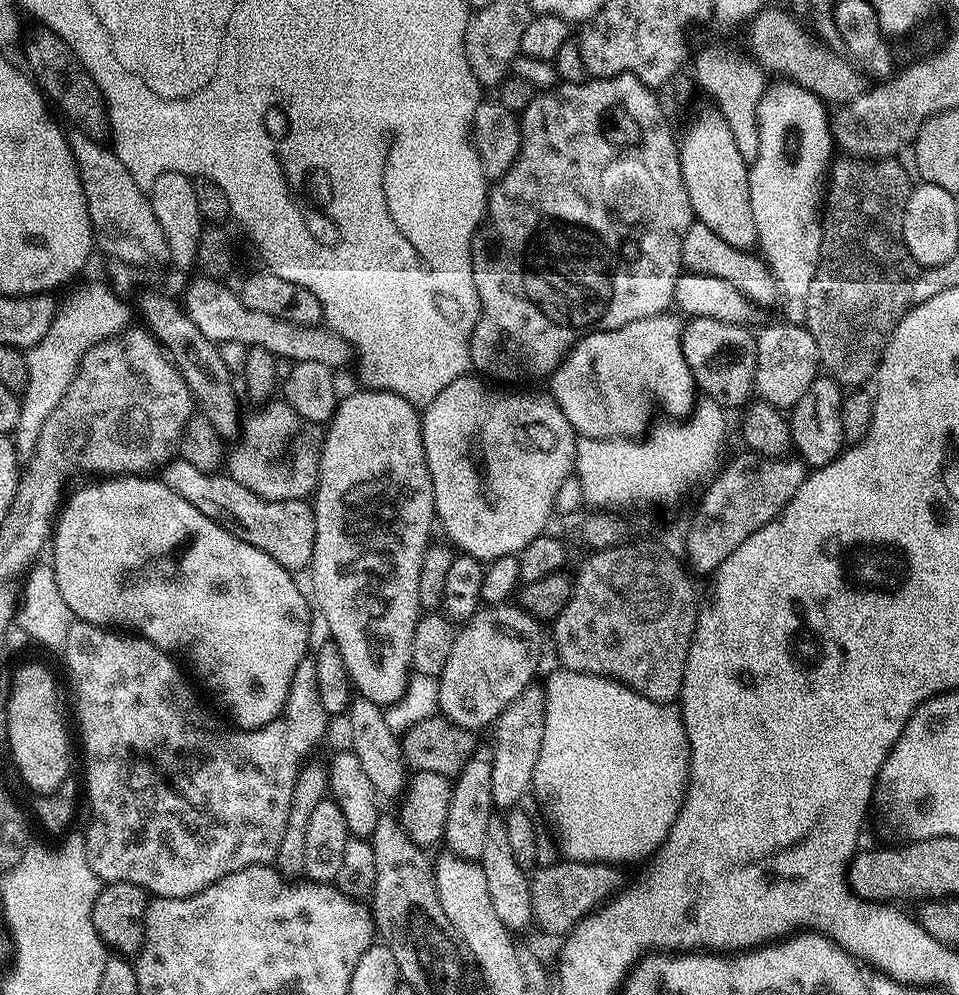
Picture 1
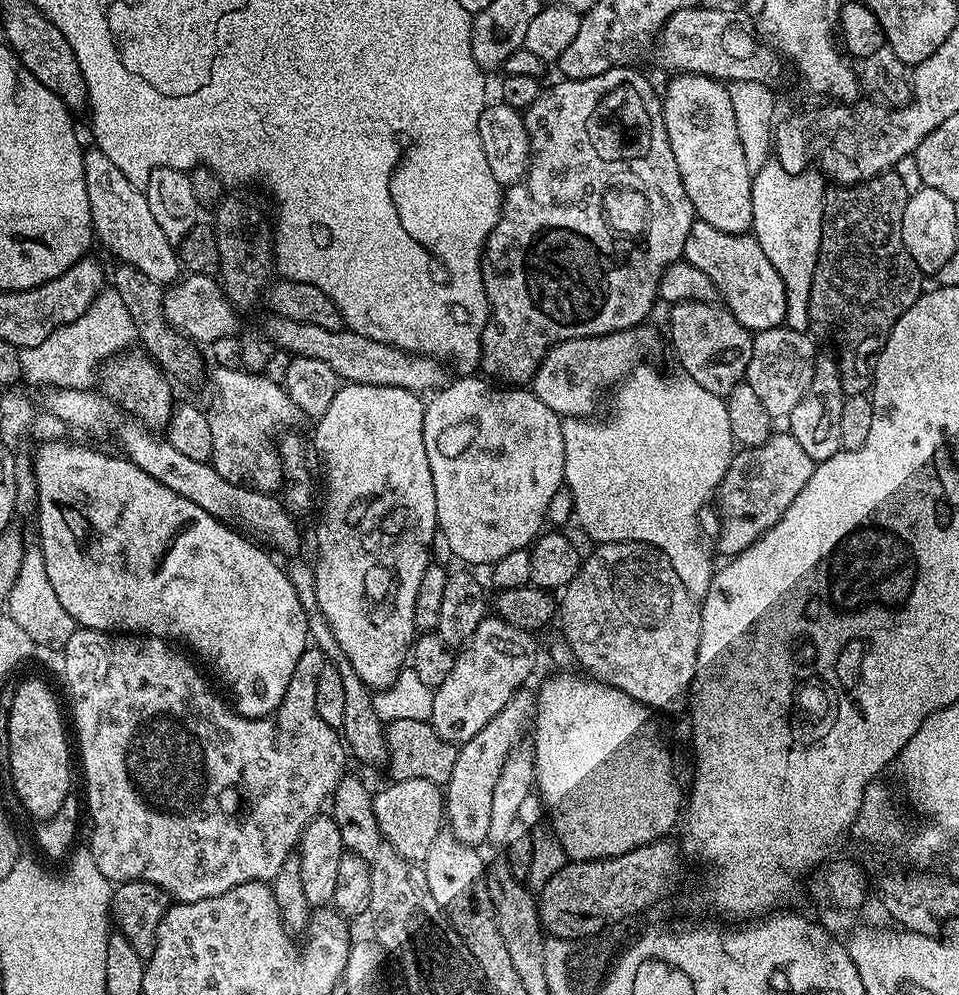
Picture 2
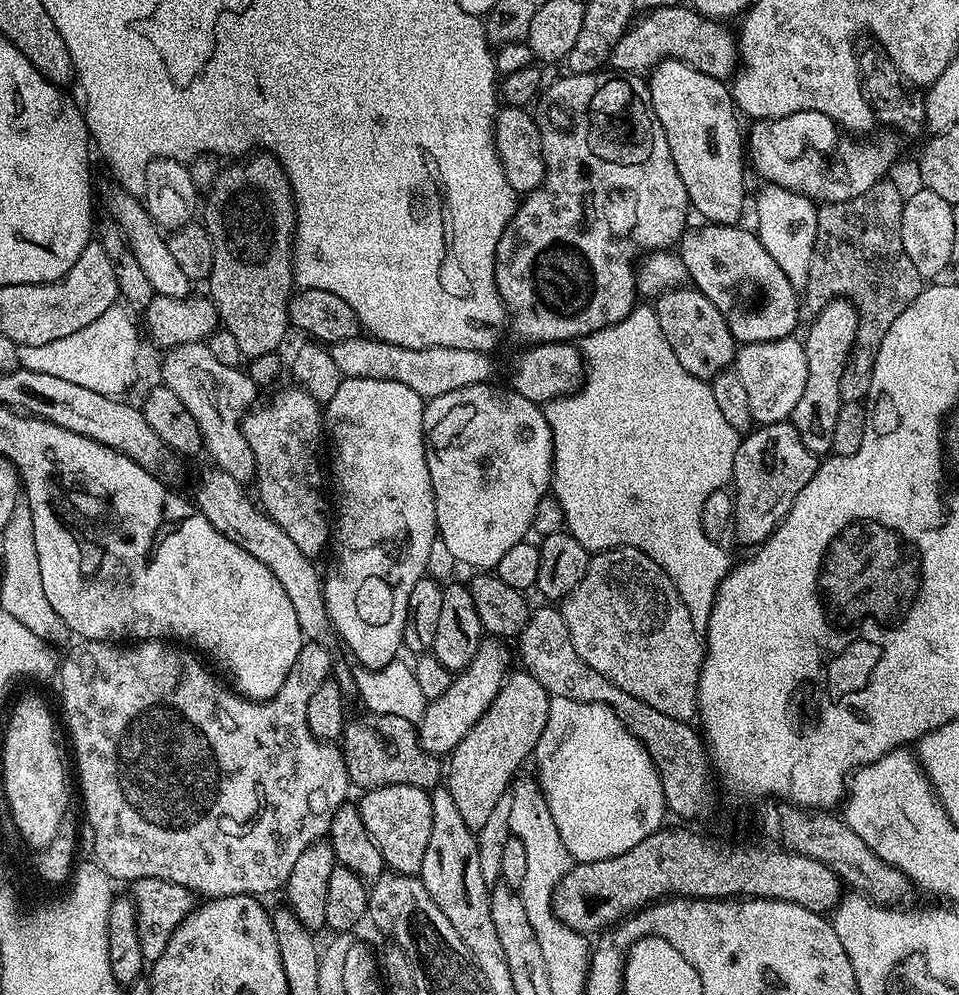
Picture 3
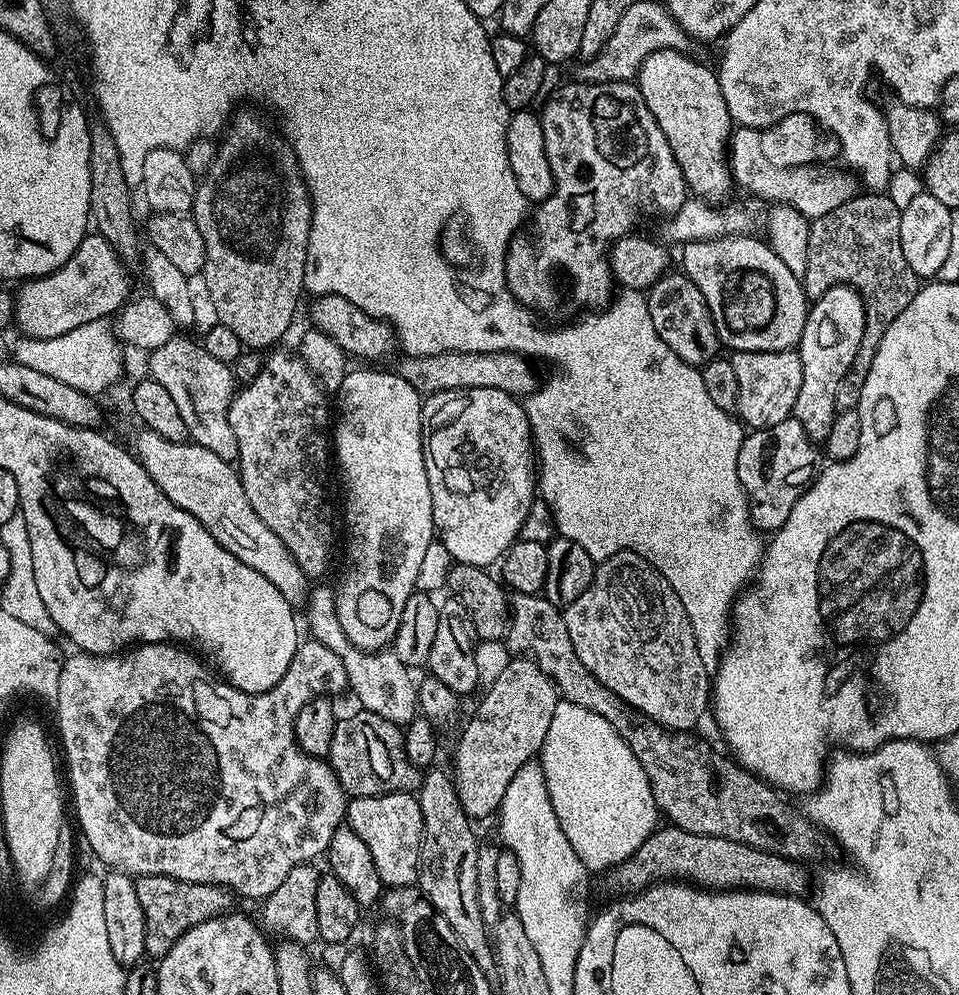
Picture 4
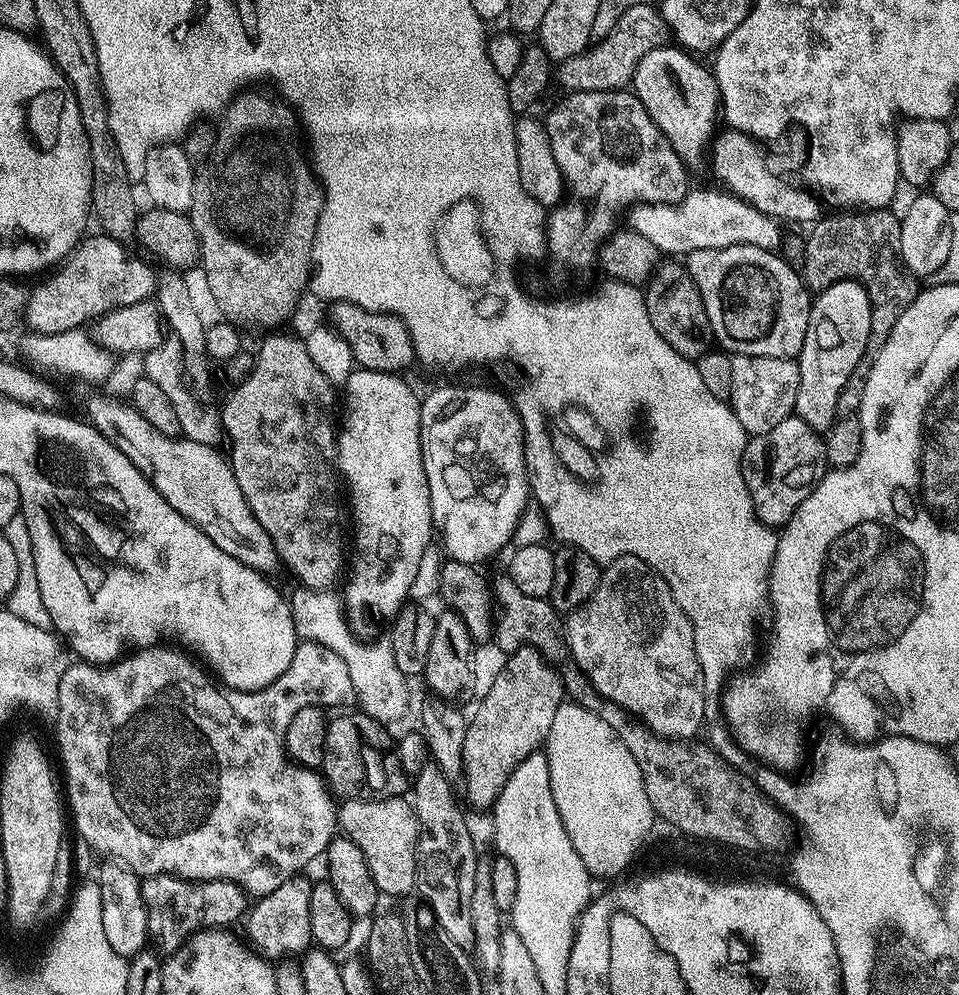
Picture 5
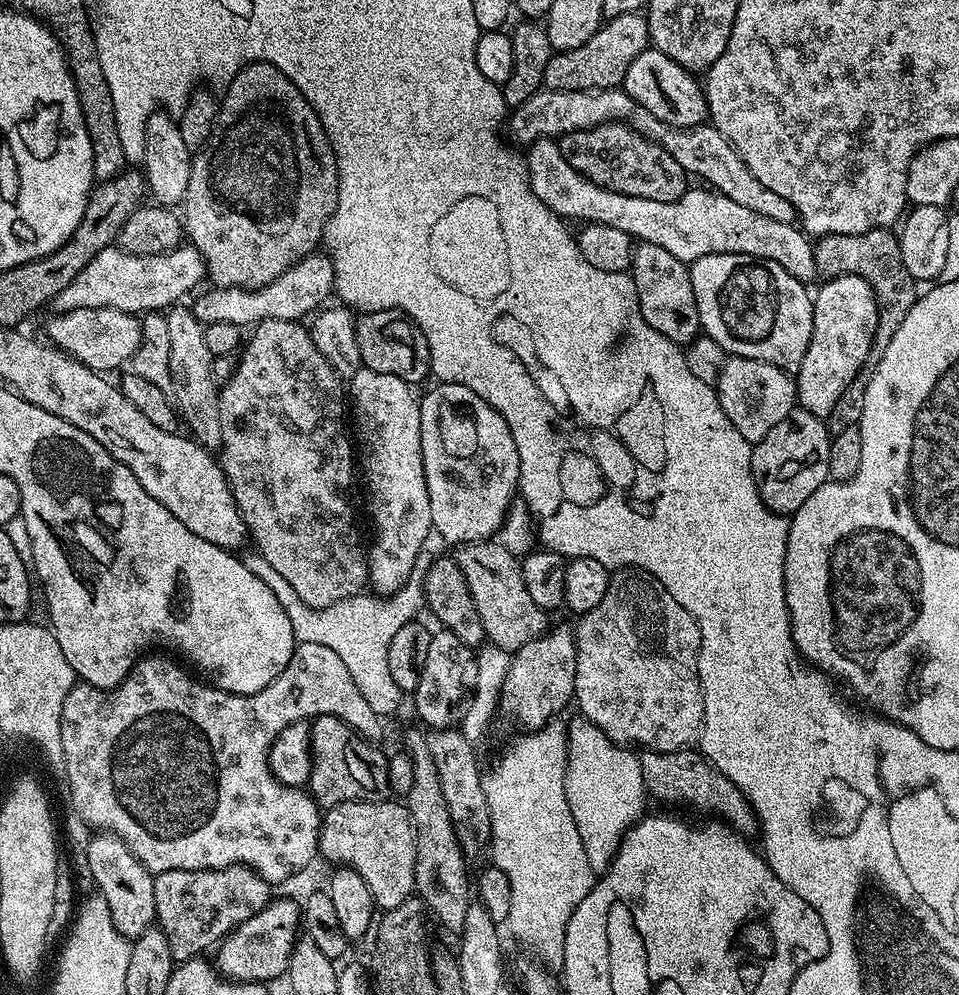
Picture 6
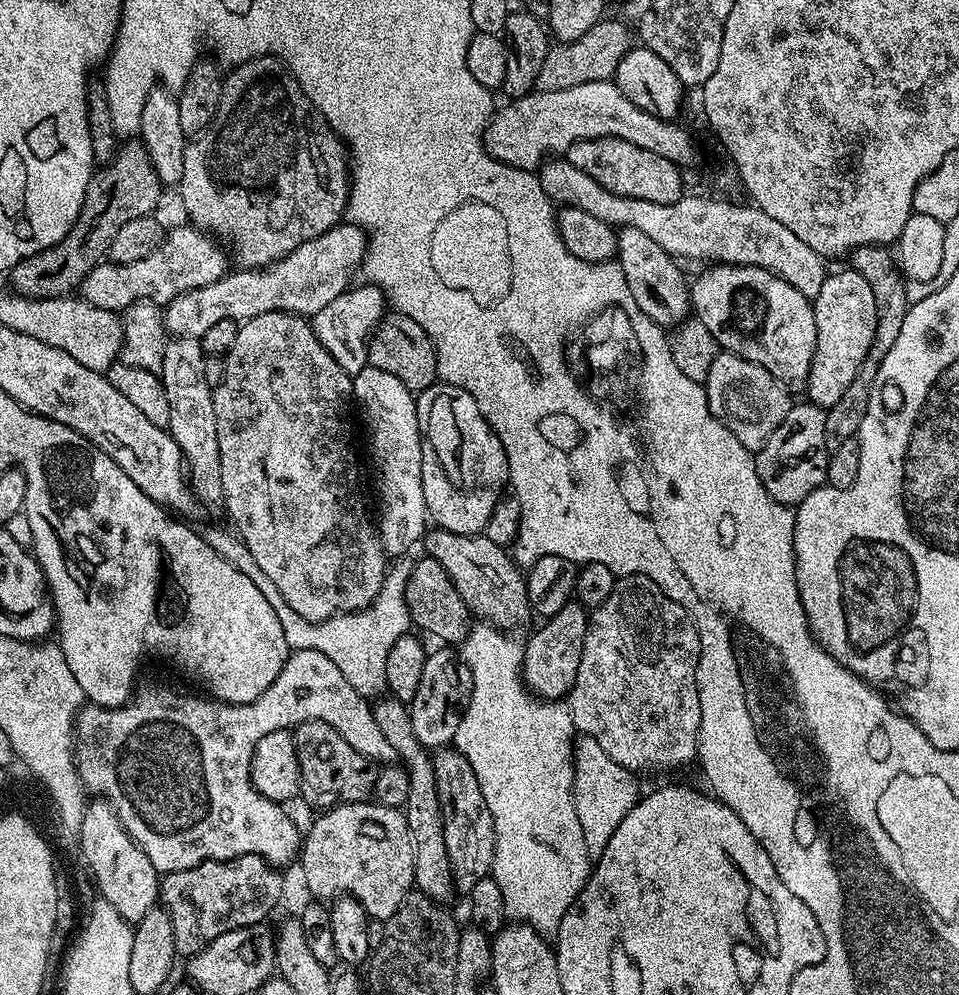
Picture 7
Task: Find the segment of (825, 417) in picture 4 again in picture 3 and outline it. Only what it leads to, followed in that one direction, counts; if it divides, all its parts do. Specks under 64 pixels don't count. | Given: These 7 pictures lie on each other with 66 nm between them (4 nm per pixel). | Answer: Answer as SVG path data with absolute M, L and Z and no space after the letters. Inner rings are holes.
M831 300L821 312L815 313L813 320L816 321L809 326L808 337L802 340L806 350L806 390L802 390L802 398L798 398L790 422L798 430L798 438L802 438L802 446L818 458L824 458L834 446L834 425L842 403L838 382L842 382L842 370L846 370L851 361L860 323L848 300Z

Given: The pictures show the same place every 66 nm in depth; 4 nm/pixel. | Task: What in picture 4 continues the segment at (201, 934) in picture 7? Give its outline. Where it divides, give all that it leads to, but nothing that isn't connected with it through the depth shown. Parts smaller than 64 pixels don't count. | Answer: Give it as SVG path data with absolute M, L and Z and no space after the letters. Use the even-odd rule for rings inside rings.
M169 876L135 877L138 902L142 902L142 914L146 922L145 953L159 958L172 949L174 942L194 926L212 920L216 916L233 911L233 893L218 884L191 884Z

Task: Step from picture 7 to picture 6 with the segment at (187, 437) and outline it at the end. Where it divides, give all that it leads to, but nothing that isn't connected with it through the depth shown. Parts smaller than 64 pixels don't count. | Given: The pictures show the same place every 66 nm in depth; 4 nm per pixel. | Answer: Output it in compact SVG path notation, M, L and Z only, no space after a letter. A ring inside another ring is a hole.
M172 306L167 309L168 337L170 338L171 399L179 419L189 428L191 439L209 450L219 449L222 430L219 428L218 385L212 377L212 358L206 347L204 325L196 319L191 307Z

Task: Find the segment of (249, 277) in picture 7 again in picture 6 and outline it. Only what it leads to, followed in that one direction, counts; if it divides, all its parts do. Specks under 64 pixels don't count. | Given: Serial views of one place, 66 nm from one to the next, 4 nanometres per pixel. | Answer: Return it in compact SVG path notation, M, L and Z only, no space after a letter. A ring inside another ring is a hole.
M313 254L302 258L294 266L290 266L290 270L283 272L274 282L270 282L261 288L218 288L209 287L209 292L204 292L197 298L196 304L191 305L193 314L201 324L213 324L214 322L230 322L241 326L255 326L268 319L282 319L303 321L303 316L311 317L325 303L324 299L334 292L336 283L336 271L332 265L332 259L326 254Z

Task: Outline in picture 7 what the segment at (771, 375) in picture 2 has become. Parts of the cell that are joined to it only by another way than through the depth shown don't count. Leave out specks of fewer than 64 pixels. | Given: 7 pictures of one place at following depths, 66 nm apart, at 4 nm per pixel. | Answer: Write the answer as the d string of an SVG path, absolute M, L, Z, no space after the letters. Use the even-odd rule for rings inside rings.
M723 350L717 351L714 362L710 362L710 374L706 374L703 386L710 414L754 454L760 451L768 436L778 430L794 403L793 397L788 397L789 389L762 365Z

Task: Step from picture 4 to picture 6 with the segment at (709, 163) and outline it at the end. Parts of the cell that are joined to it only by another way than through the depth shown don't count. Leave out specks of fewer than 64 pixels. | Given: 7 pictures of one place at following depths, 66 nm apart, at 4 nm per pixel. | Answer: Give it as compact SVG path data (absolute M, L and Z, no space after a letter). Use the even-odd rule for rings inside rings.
M653 46L638 54L634 62L630 62L622 91L638 106L646 106L646 110L650 110L654 118L671 124L674 128L692 128L709 119L708 100L704 97L701 81Z

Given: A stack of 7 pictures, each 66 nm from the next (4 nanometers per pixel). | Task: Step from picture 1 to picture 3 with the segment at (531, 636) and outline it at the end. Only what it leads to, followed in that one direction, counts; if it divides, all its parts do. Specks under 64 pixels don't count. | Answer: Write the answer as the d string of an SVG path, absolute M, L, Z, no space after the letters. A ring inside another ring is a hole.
M485 639L470 666L453 679L450 690L446 690L442 698L428 702L418 721L418 739L431 756L444 758L451 754L458 742L462 742L462 738L470 734L470 728L486 714L486 710L490 710L490 706L498 698L510 667L508 668L503 650L496 644L499 643L495 639Z

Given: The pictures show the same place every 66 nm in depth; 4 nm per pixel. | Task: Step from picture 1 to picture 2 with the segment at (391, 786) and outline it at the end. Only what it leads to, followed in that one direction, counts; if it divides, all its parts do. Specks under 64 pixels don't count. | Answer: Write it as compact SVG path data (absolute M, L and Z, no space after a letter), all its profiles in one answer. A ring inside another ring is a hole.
M311 563L287 565L286 571L288 580L298 594L298 602L302 602L302 610L306 610L309 639L312 641L313 647L322 650L327 663L332 664L341 675L342 687L346 694L346 707L344 707L342 717L343 743L346 745L347 751L349 748L362 763L383 765L388 758L388 742L385 725L378 718L378 714L374 714L373 689L369 688L366 682L362 682L362 678L358 678L358 672L354 670L354 666L346 658L346 652L339 645L338 638L335 637L326 616L322 614L318 606L316 573L313 565Z

